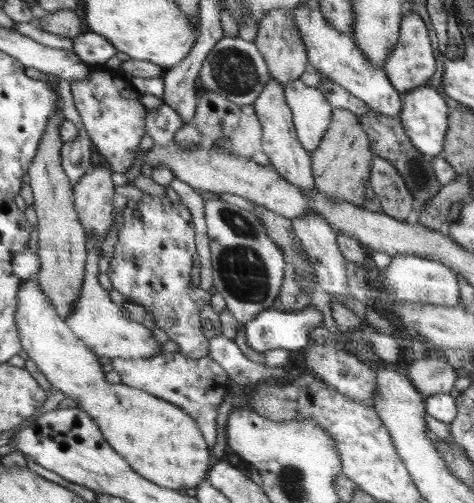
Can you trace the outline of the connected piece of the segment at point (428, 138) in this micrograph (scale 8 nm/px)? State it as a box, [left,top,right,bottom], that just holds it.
[400,85,450,157]

